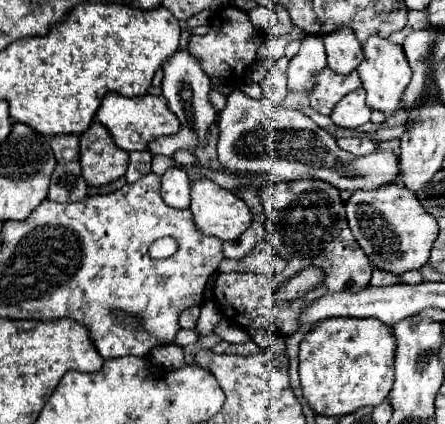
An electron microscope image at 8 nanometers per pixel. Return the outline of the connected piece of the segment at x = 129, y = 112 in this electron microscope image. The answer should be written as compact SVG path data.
M106 94L102 98L102 104L94 116L96 122L100 122L112 136L114 144L126 152L134 152L134 150L148 150L150 140L154 140L156 136L162 134L174 134L180 130L180 122L178 118L170 112L168 102L164 96L152 96L152 94L144 94L138 98L128 98L122 94Z

